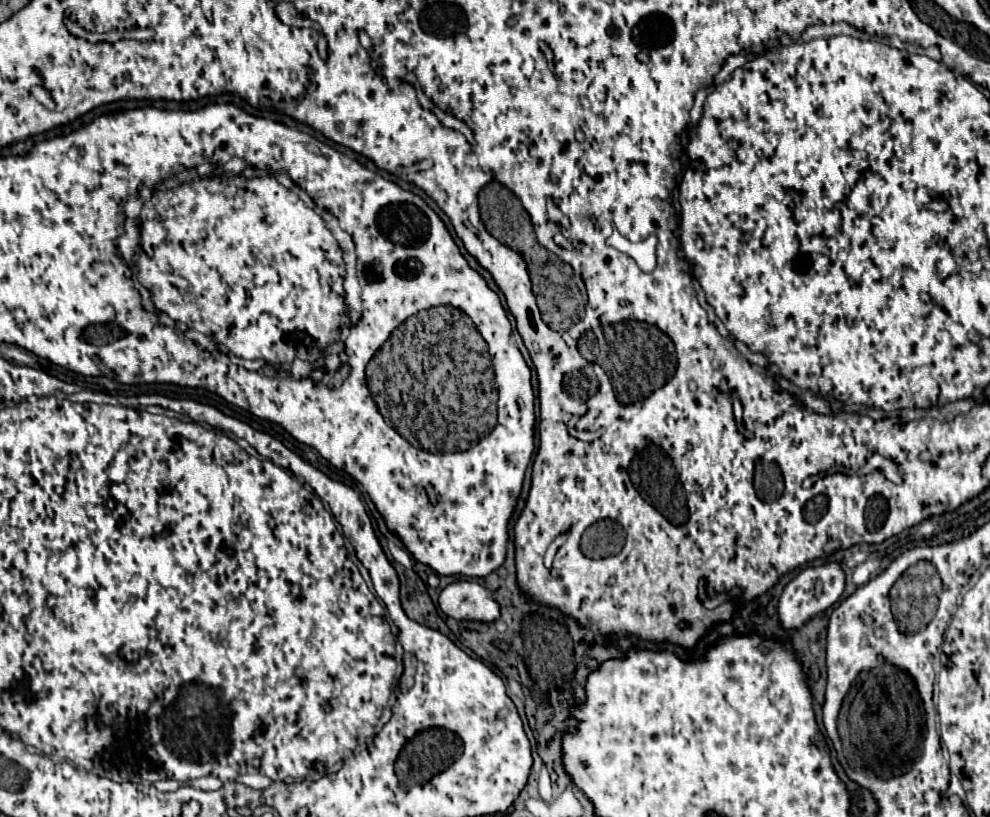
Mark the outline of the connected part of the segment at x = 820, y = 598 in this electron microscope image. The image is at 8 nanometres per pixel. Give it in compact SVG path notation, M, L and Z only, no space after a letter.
M824 564L824 566L816 566L816 568L804 568L782 592L780 596L780 604L778 604L778 618L780 618L780 626L784 630L798 630L802 628L808 620L812 620L816 614L824 612L826 608L830 608L840 594L844 592L844 572L838 564Z

